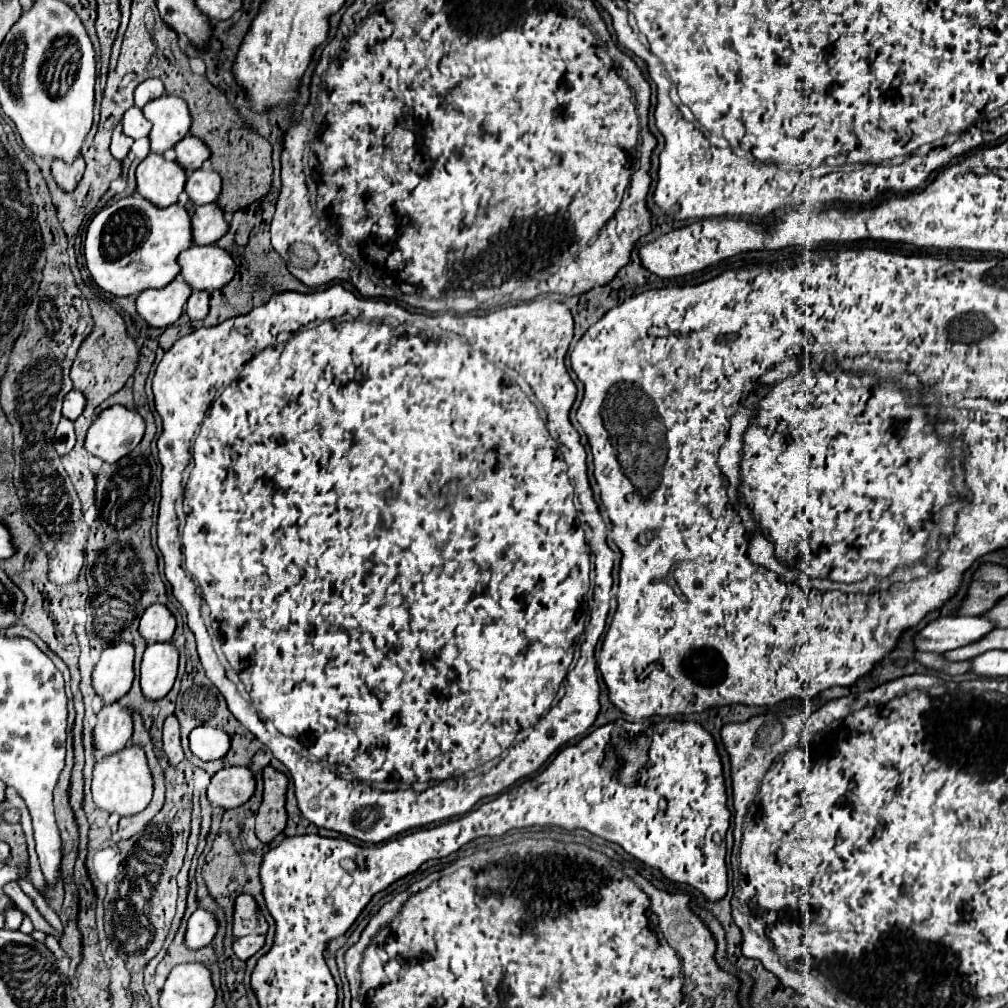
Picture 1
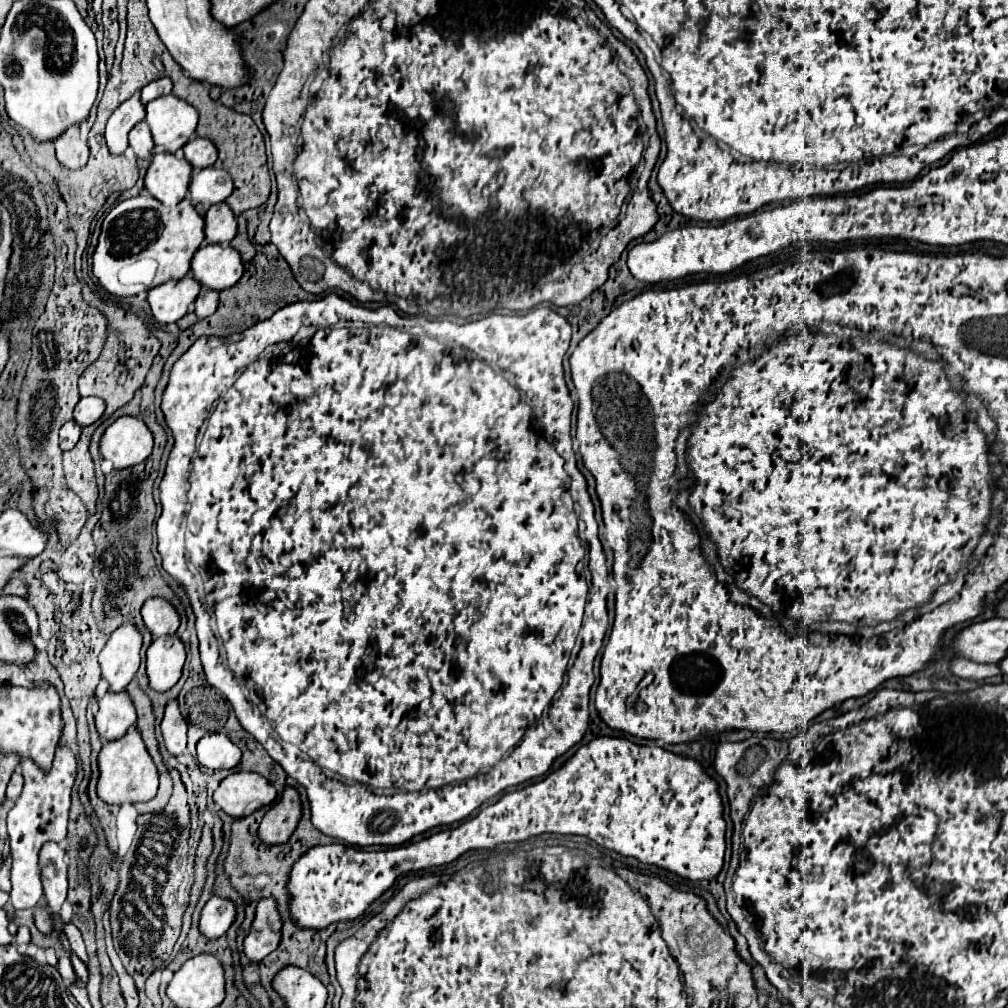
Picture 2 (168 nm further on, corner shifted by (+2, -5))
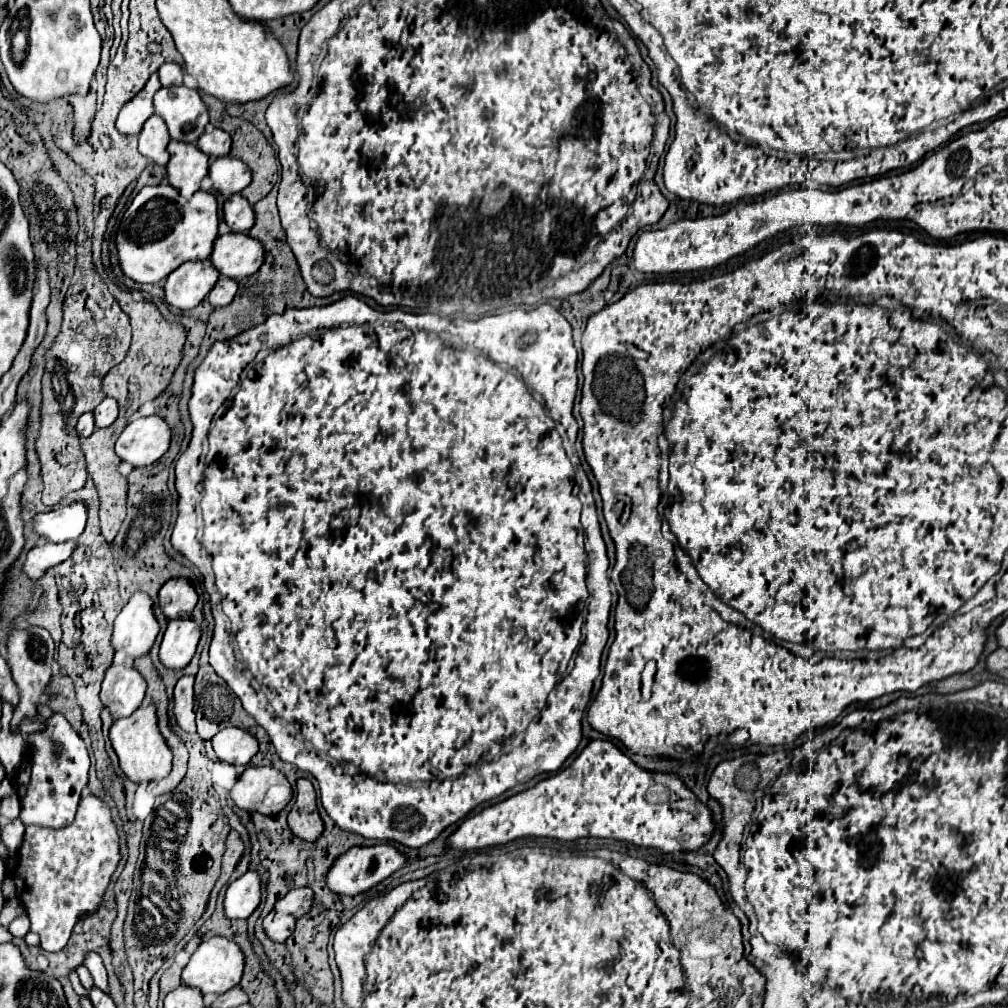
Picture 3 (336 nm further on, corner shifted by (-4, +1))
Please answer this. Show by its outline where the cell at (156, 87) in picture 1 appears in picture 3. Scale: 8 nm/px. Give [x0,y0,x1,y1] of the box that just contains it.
[158,63,182,87]

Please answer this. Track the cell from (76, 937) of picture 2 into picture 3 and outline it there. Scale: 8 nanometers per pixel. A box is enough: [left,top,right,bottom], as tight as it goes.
[84,953,110,995]

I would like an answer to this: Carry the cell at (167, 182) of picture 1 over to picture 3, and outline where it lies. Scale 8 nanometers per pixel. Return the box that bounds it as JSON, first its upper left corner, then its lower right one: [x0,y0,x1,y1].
[166,141,210,195]

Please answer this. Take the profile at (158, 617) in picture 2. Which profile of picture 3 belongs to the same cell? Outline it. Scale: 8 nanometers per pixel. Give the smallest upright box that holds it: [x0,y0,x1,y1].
[160,577,198,619]

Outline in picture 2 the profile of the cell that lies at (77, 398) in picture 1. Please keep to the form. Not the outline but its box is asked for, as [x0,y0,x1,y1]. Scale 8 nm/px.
[74,397,104,427]

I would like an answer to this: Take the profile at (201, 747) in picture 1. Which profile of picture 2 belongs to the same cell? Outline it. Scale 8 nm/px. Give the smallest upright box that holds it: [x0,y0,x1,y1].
[196,733,240,769]

